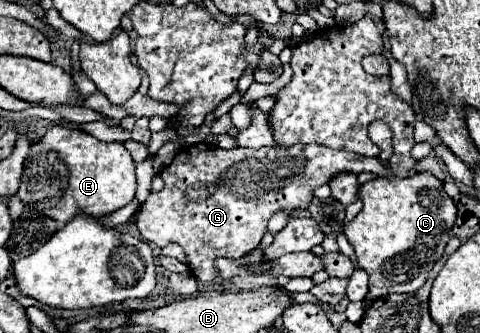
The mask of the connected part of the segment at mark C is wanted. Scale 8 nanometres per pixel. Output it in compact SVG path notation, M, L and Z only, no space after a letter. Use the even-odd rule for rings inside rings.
M413 173L405 179L395 175L377 177L361 185L359 197L363 199L363 209L353 221L345 225L343 231L357 253L359 265L369 273L369 295L365 305L371 305L381 295L417 291L419 287L425 285L433 265L443 257L445 245L451 237L451 227L455 225L455 217L457 217L453 199L443 191L443 181L439 181L431 173ZM397 255L399 255L399 263L389 263Z

